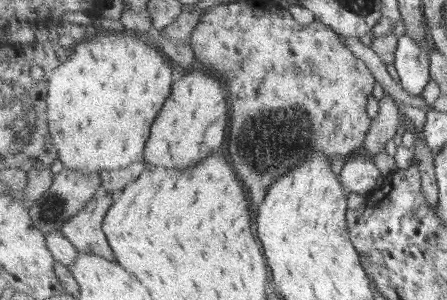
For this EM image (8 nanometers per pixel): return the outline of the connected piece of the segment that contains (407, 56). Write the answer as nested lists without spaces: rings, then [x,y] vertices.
[[[406,32],[399,39],[395,57],[395,70],[400,85],[410,95],[418,95],[424,91],[431,78],[429,49],[424,49],[410,34]]]

